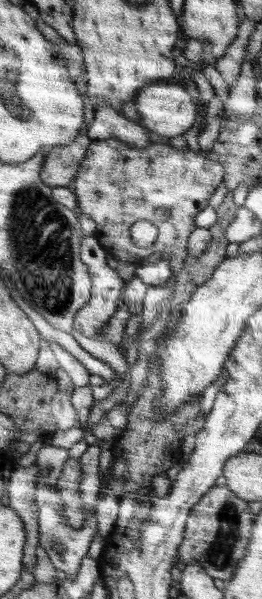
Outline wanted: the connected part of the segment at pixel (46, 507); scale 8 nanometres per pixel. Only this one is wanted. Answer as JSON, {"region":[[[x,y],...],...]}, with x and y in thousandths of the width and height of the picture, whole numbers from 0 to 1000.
{"region":[[[141,786],[141,811],[134,823],[137,845],[145,846],[149,910],[183,923],[210,950],[252,957],[256,967],[282,967],[298,957],[309,937],[336,923],[351,900],[370,893],[366,876],[321,876],[286,881],[244,866],[244,846],[221,818],[202,810],[183,810],[176,801],[156,801],[156,786]]]}

